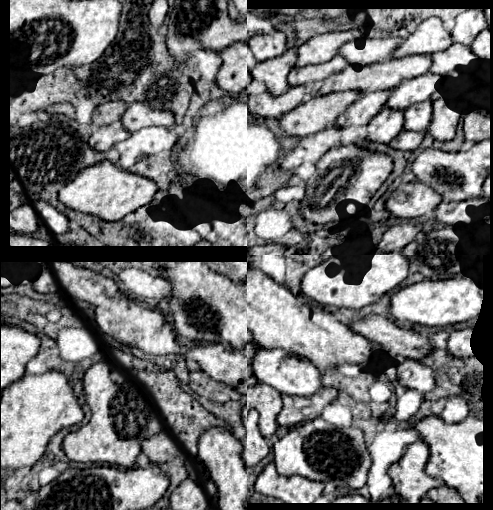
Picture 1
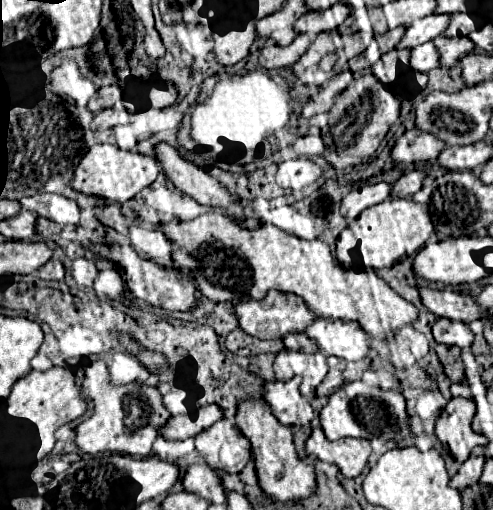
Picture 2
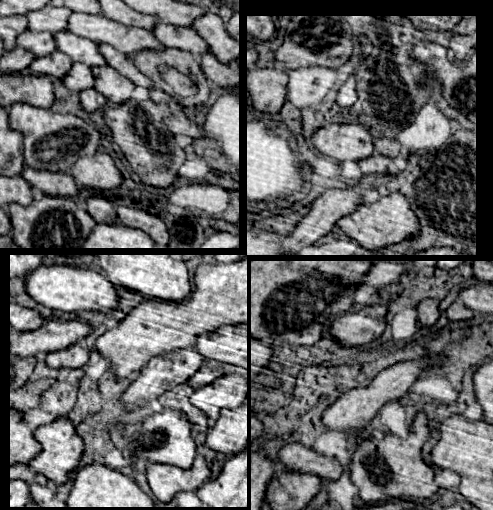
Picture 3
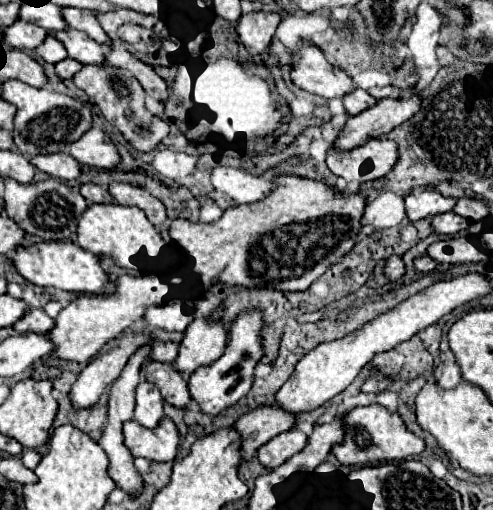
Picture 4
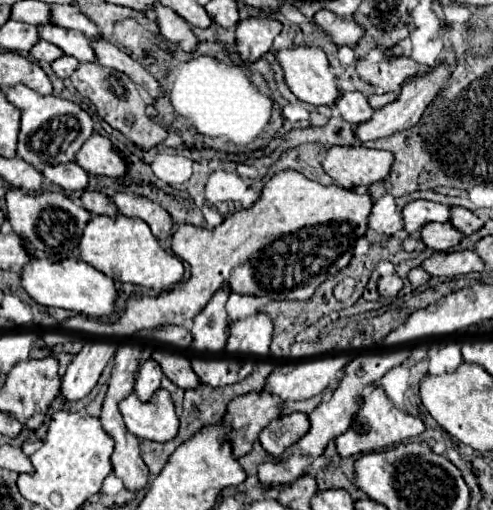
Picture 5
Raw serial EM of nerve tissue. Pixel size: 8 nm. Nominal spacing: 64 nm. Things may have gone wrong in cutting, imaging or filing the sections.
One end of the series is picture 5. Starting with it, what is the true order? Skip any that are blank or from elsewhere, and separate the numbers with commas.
5, 4, 3, 2, 1

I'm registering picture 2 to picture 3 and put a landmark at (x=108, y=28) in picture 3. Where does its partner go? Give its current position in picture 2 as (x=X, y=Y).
(x=403, y=4)

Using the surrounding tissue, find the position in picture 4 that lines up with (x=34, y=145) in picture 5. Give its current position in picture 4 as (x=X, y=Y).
(x=34, y=138)

